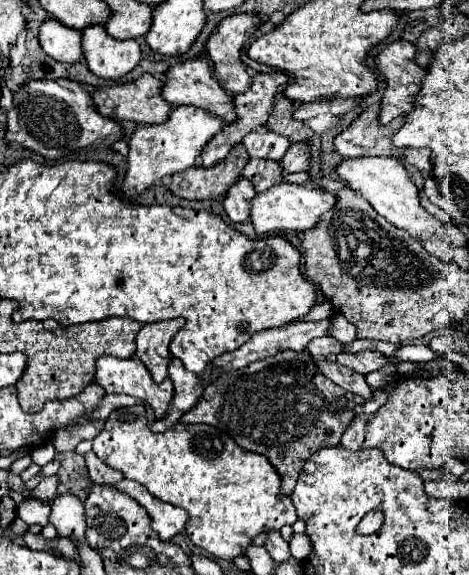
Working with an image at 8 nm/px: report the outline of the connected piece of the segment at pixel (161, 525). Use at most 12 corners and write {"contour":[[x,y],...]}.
{"contour":[[121,480],[113,488],[147,510],[161,540],[183,532],[187,512],[157,500],[145,486]]}

